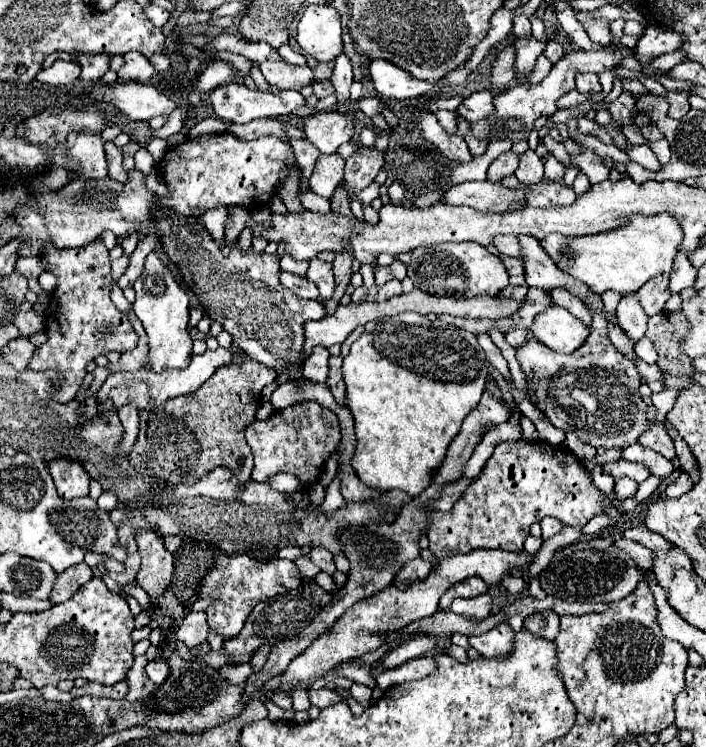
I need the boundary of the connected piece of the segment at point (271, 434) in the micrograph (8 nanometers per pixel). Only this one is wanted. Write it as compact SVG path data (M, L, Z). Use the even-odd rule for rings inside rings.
M304 401L276 411L264 421L252 423L246 429L246 441L254 455L254 481L268 481L276 473L292 473L300 481L298 491L308 491L310 485L320 479L326 459L340 445L340 425L338 417L330 409L318 405L316 401Z

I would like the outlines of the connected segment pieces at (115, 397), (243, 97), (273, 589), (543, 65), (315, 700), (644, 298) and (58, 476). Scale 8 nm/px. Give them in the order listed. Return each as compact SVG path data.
M218 347L216 351L206 351L204 355L194 355L188 369L180 371L180 369L168 369L166 373L154 373L146 367L138 369L138 371L126 371L126 373L112 373L108 375L108 379L104 381L102 389L98 391L98 405L102 405L104 401L112 401L114 403L114 409L120 409L122 405L126 403L132 403L136 405L138 411L150 411L154 409L156 405L168 401L168 399L174 399L174 397L180 397L180 395L188 395L188 393L194 393L198 387L202 387L220 367L226 367L226 365L232 365L234 363L234 353L230 349L224 349L224 347Z
M235 82L216 87L210 93L214 113L228 123L250 123L260 117L288 115L304 105L304 97L297 91L274 93L250 90Z
M222 553L216 557L214 567L208 571L208 575L198 585L196 595L200 599L206 599L206 597L212 599L212 605L204 609L208 617L208 627L220 633L222 637L230 639L242 631L242 625L256 603L266 601L286 591L302 591L302 577L294 561L274 557L268 563L260 563L246 553L234 553L234 555Z
M540 55L538 61L536 61L534 71L530 73L530 83L532 83L532 85L534 85L534 83L540 83L540 81L550 73L550 69L552 69L552 63L550 63L544 55Z
M318 689L318 691L310 691L310 703L316 705L318 709L324 709L324 707L330 707L334 703L340 703L342 697L336 693L336 691L330 691L330 689Z
M660 273L650 281L646 281L646 285L642 285L642 289L638 291L638 297L640 297L640 305L648 315L660 313L664 309L664 303L670 299L668 275Z
M56 457L48 461L48 469L54 477L54 485L58 489L58 495L64 499L84 497L88 495L88 483L90 477L84 471L80 461L72 461L70 457Z

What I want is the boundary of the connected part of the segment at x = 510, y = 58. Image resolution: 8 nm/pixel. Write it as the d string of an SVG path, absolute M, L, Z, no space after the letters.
M506 47L498 53L491 68L490 84L494 89L508 89L508 79L516 79L514 73L514 47Z

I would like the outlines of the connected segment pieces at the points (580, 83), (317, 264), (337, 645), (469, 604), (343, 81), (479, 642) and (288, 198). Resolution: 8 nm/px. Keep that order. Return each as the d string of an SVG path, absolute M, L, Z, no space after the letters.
M578 73L576 89L580 93L600 93L602 91L602 87L598 83L598 75L594 75L594 73Z
M312 259L306 277L310 277L310 281L314 281L320 289L320 301L326 301L332 297L334 293L334 275L332 275L332 263L320 261L320 259Z
M474 549L470 553L460 553L460 555L438 561L438 565L430 571L426 579L410 581L406 589L398 589L396 583L392 583L380 593L370 595L368 599L362 599L354 603L350 609L346 609L346 613L340 619L336 619L330 631L314 639L314 643L288 665L282 685L288 685L290 681L298 679L300 687L308 689L312 681L326 675L334 665L342 661L358 659L364 653L378 649L384 643L384 635L400 631L400 627L406 627L412 621L434 615L434 611L438 611L438 599L442 597L442 593L450 585L464 581L464 577L480 575L488 585L494 585L494 583L500 583L504 575L510 575L512 567L524 567L526 563L528 563L528 557L524 553L510 553L510 551L498 551L498 549L496 551Z
M480 595L474 599L454 599L450 605L452 613L458 613L462 617L472 617L472 619L486 619L492 609L492 597L490 595Z
M346 55L336 57L336 67L334 73L330 77L332 85L334 85L334 95L338 99L338 103L346 103L350 99L350 85L352 85L352 63Z
M504 621L504 623L496 625L494 629L482 633L482 635L468 637L468 641L470 641L470 645L472 645L482 657L496 659L496 657L504 657L504 655L510 653L510 649L512 649L512 637L514 637L514 631L512 631L510 625Z
M294 167L290 171L288 179L278 187L278 193L276 193L280 199L284 199L284 205L288 207L290 213L302 213L304 211L304 207L298 199L298 179L300 179L300 171L298 171L298 167Z

